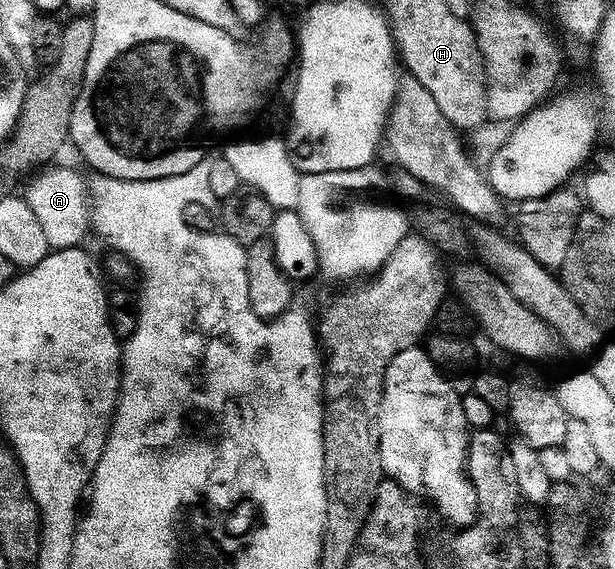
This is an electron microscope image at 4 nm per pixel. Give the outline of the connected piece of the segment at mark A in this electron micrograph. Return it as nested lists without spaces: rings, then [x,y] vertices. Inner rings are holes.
[[[56,166],[43,169],[31,179],[26,200],[46,232],[46,240],[52,250],[65,250],[83,243],[84,233],[90,230],[90,194],[86,189],[86,178],[68,166]],[[52,169],[53,170],[48,170]],[[37,177],[37,178],[36,178]],[[36,178],[36,179],[35,179]]]

